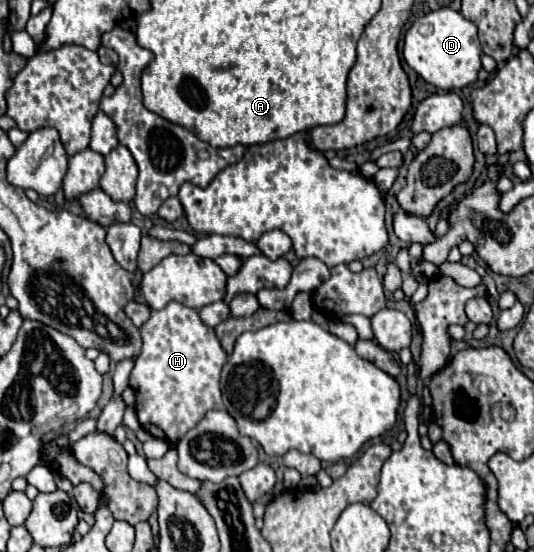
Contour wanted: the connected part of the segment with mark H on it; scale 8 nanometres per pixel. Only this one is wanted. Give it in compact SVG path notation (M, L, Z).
M179 302L169 312L151 310L151 318L141 326L143 350L135 360L129 384L135 392L135 412L141 426L155 438L183 438L209 410L221 410L219 374L227 362L213 328L207 328L197 310Z

